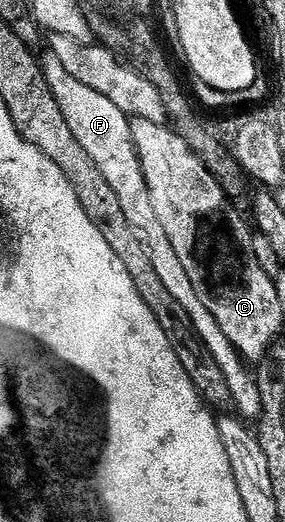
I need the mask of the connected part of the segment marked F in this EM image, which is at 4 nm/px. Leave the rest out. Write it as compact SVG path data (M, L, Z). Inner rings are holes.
M51 50L45 51L42 56L44 77L62 110L62 118L66 118L66 126L74 130L74 138L82 142L86 154L94 158L98 170L102 170L102 176L106 182L110 182L110 188L114 194L118 194L118 202L122 202L122 214L130 218L137 232L144 237L149 252L152 253L152 261L156 268L174 268L178 265L178 254L174 254L174 246L170 246L170 238L166 238L166 230L162 230L162 222L154 210L154 202L150 202L150 190L146 186L146 178L142 174L140 157L136 154L136 147L132 141L132 125L130 117L118 110L106 94L100 94L98 90L92 90L86 86L86 82L78 82L66 66L58 60L58 54Z

